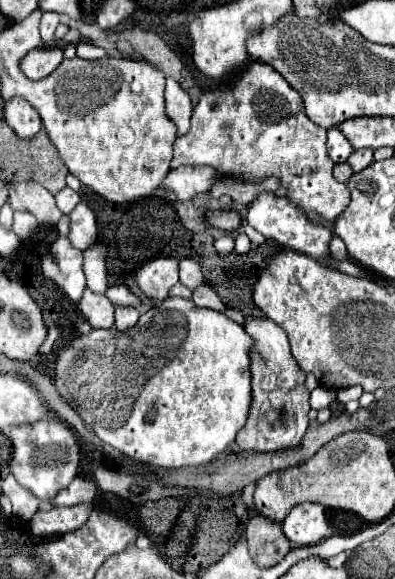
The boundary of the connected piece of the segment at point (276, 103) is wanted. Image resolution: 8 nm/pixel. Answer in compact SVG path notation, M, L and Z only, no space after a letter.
M249 60L247 68L241 70L241 74L227 86L205 92L199 100L199 104L193 110L191 118L191 130L189 134L181 136L173 144L173 160L171 168L177 168L181 164L209 164L215 166L221 174L235 176L235 178L269 178L279 176L281 186L289 190L287 198L293 200L303 212L319 212L327 220L335 220L349 204L351 194L347 184L341 184L333 178L333 160L327 154L327 132L323 128L317 128L307 116L303 108L301 96L285 82L285 78L271 68L269 64Z

